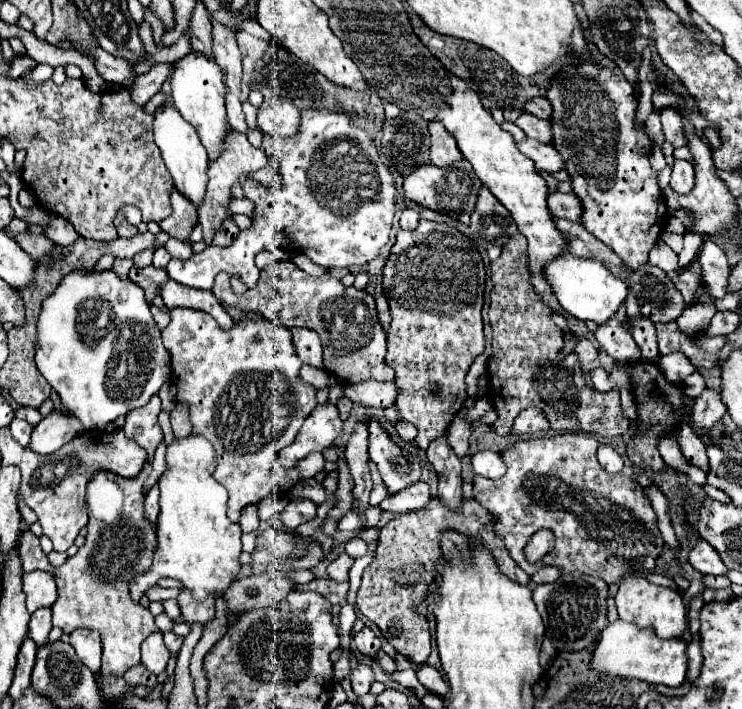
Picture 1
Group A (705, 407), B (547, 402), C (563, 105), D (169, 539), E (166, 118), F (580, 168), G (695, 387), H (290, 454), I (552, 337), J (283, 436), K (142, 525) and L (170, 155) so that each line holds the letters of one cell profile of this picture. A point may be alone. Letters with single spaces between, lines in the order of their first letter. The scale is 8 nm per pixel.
A
B I
C F
D
E L
G
H
J
K

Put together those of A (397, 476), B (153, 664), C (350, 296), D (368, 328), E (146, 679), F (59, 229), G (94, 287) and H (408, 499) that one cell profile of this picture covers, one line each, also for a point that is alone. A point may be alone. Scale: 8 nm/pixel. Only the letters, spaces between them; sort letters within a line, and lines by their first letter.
A
B
C D
E
F
G
H

